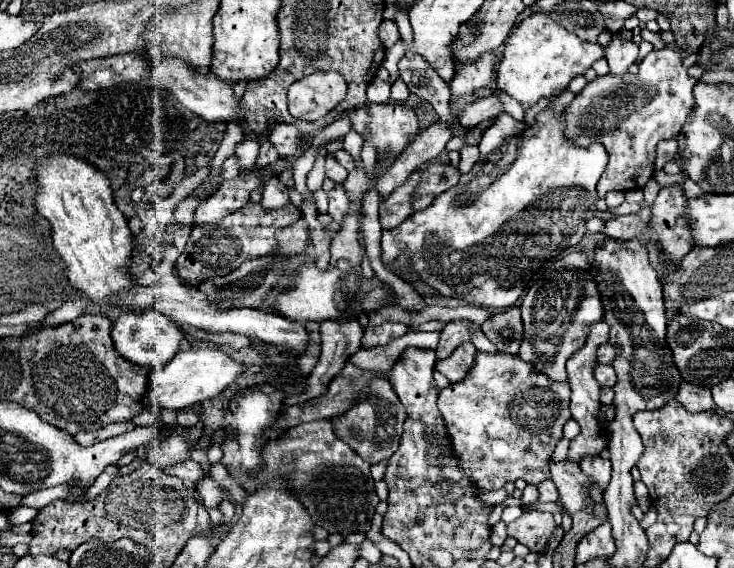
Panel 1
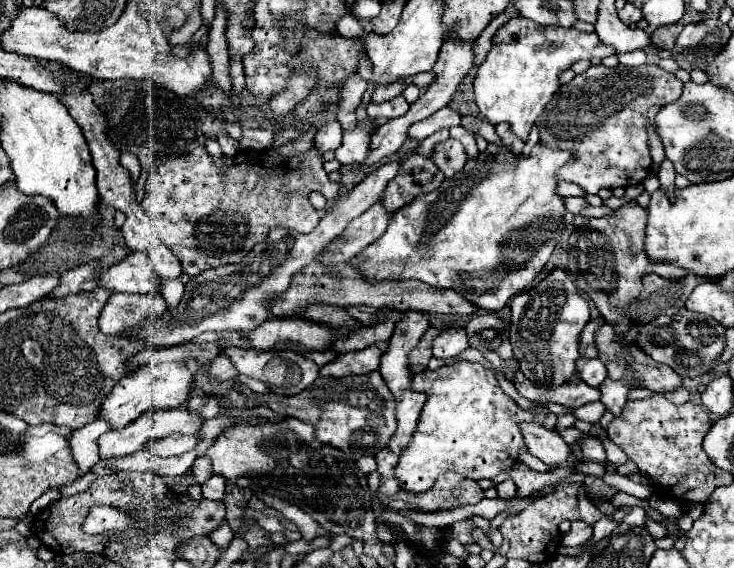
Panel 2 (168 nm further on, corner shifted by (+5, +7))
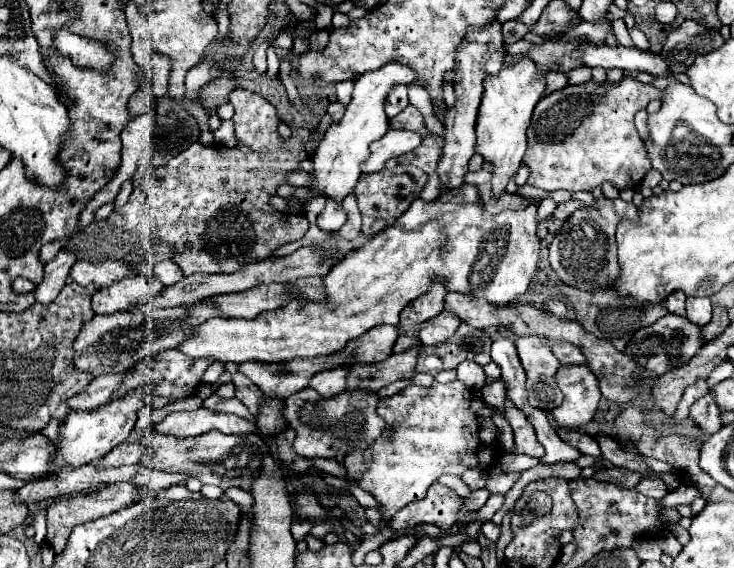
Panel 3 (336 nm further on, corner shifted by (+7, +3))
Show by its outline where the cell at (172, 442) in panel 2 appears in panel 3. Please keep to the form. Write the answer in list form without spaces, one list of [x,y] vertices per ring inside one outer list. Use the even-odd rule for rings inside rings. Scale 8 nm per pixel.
[[[137,439],[137,441],[125,441],[117,445],[107,457],[103,457],[97,465],[99,467],[119,467],[119,465],[133,465],[139,463],[141,457],[147,453],[147,447]]]

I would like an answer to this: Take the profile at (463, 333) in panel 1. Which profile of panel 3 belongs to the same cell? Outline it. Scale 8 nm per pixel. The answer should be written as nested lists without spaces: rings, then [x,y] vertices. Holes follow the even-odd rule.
[[[415,345],[403,353],[389,355],[381,363],[373,365],[353,365],[351,377],[347,377],[347,389],[381,389],[399,379],[413,379],[417,353],[421,345]]]

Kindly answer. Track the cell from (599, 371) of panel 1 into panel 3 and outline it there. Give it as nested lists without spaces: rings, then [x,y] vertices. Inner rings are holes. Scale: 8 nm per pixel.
[[[563,365],[557,373],[557,385],[565,397],[563,403],[551,411],[553,421],[569,429],[587,425],[601,399],[597,375],[587,369],[587,365]]]

